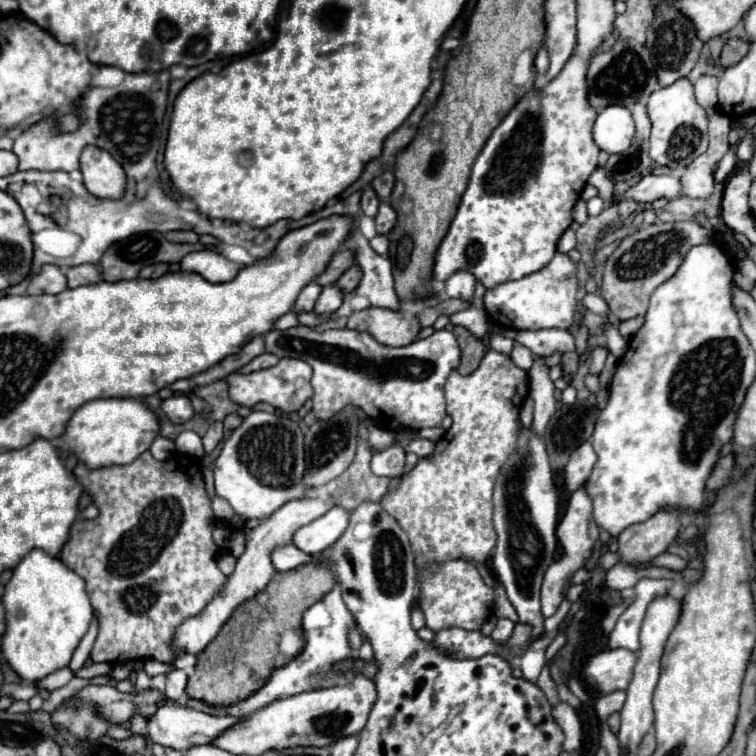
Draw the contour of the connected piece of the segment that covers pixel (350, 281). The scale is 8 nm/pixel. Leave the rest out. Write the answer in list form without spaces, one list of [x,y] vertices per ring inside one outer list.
[[[353,265],[353,267],[349,267],[349,269],[337,279],[335,285],[337,285],[343,293],[351,293],[351,291],[357,287],[359,279],[361,279],[361,271],[359,271],[357,265]]]

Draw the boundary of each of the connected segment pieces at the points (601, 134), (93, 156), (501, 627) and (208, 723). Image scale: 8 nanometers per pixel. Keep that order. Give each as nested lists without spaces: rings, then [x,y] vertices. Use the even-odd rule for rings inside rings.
[[[609,105],[597,113],[593,125],[593,139],[599,149],[607,153],[625,153],[635,135],[633,115],[627,107]]]
[[[85,147],[81,155],[83,183],[99,199],[121,199],[125,195],[125,171],[99,147]]]
[[[497,619],[497,625],[495,625],[495,631],[491,633],[491,639],[497,643],[497,645],[507,645],[507,641],[511,639],[513,635],[513,629],[515,629],[515,623],[511,619]]]
[[[165,701],[163,705],[157,707],[157,713],[153,717],[149,717],[149,721],[147,721],[147,739],[151,743],[163,745],[163,747],[187,751],[193,745],[211,743],[211,739],[215,739],[221,731],[225,731],[227,727],[231,727],[235,723],[237,723],[237,719],[233,719],[233,717],[213,717],[213,715],[207,715],[207,713],[199,713],[199,711],[181,707],[177,703]]]

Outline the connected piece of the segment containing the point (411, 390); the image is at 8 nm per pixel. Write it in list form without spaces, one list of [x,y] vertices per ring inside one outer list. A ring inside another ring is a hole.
[[[297,325],[265,335],[265,351],[277,357],[303,359],[313,367],[313,413],[317,419],[335,417],[347,405],[361,407],[383,429],[401,431],[441,425],[445,411],[445,381],[461,363],[461,349],[451,331],[441,329],[407,347],[377,343],[369,333],[331,329],[317,333]]]

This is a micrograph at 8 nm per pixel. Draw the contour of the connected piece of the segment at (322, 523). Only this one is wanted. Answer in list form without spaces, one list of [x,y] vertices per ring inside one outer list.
[[[335,505],[319,519],[297,529],[293,535],[293,545],[297,549],[301,549],[303,553],[317,555],[335,545],[335,541],[343,535],[347,523],[349,523],[347,511],[339,505]]]

